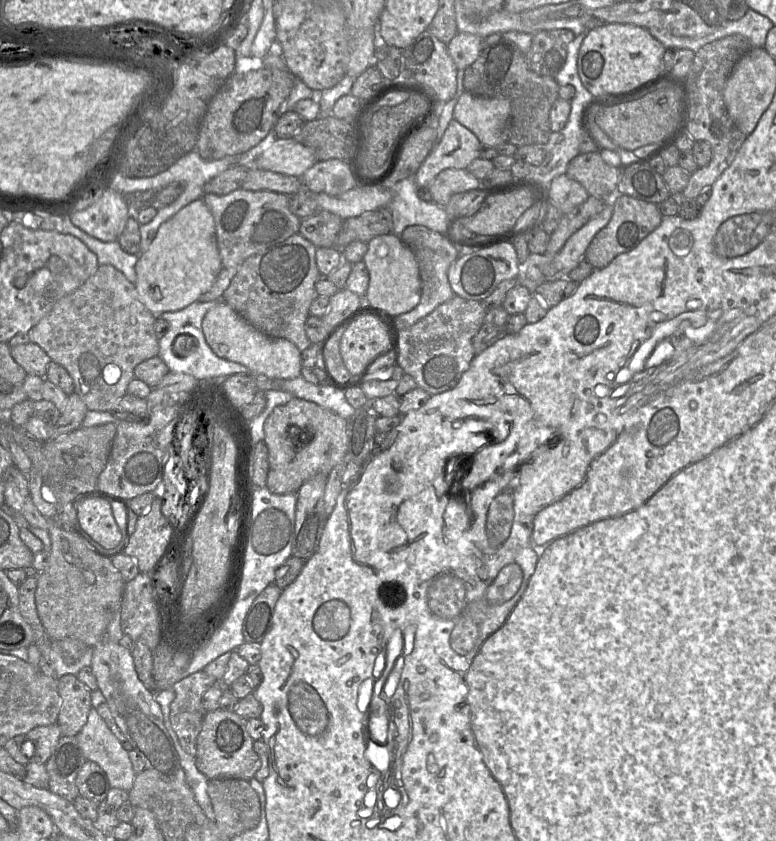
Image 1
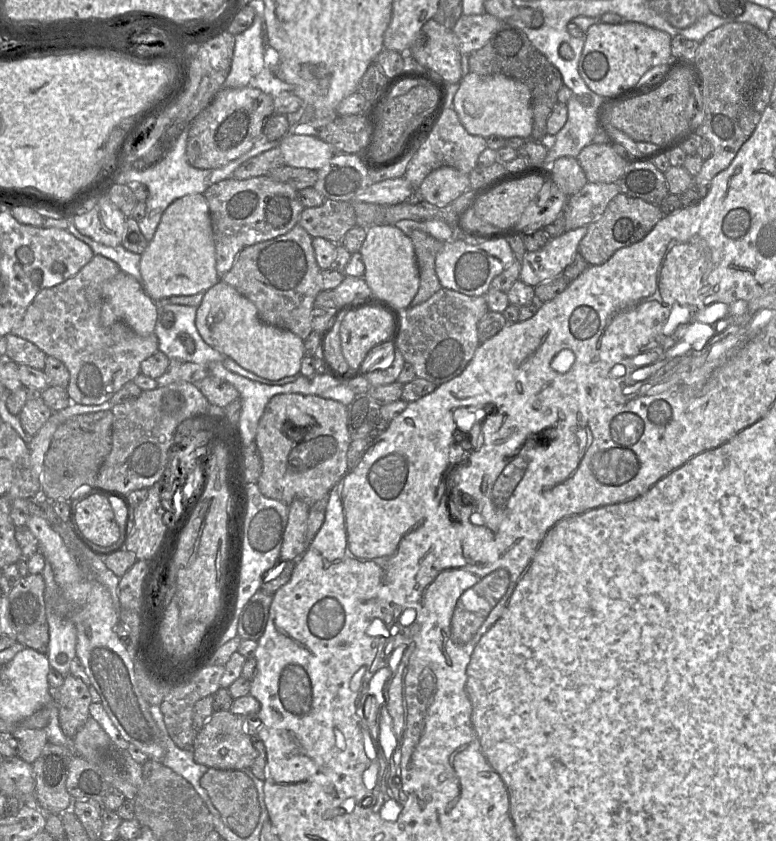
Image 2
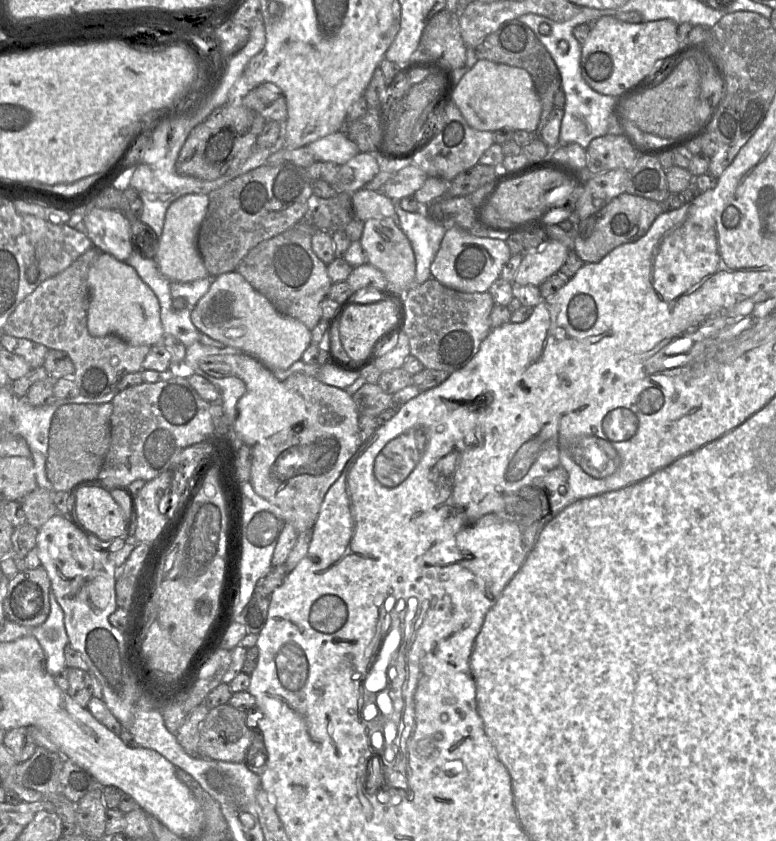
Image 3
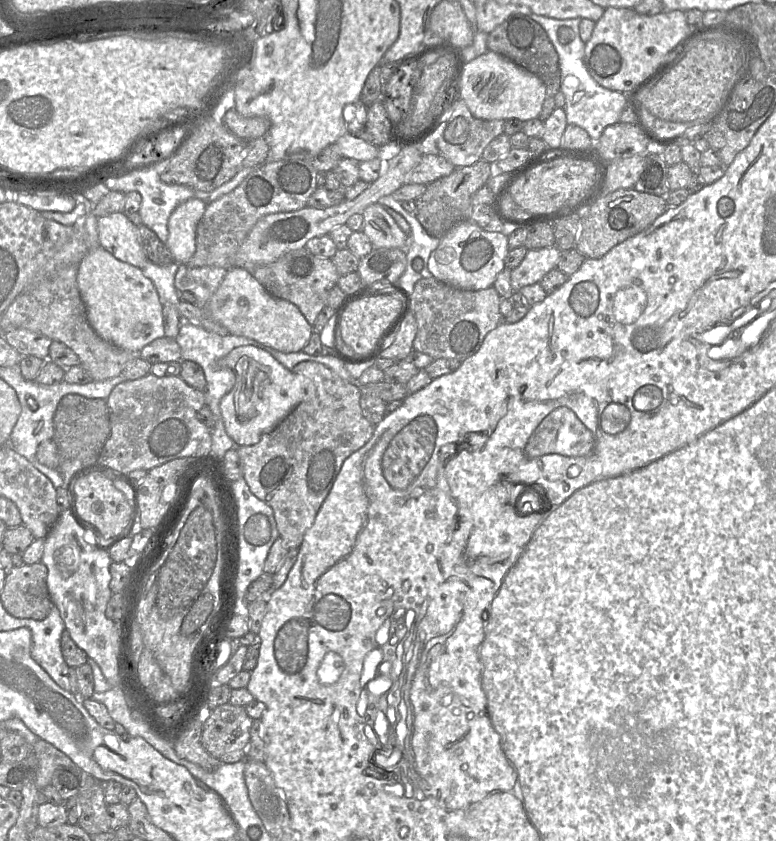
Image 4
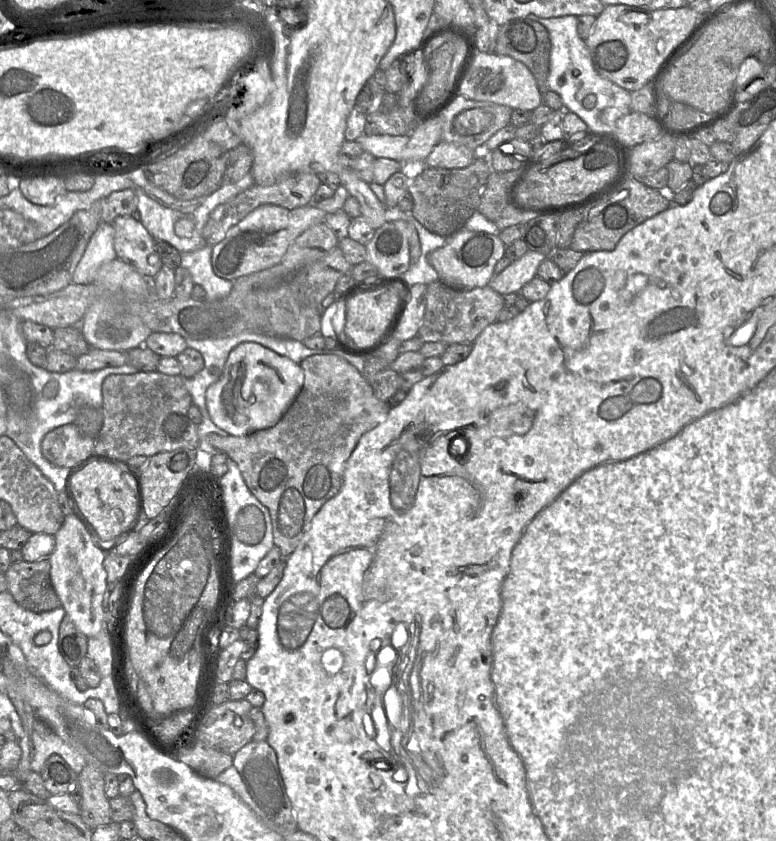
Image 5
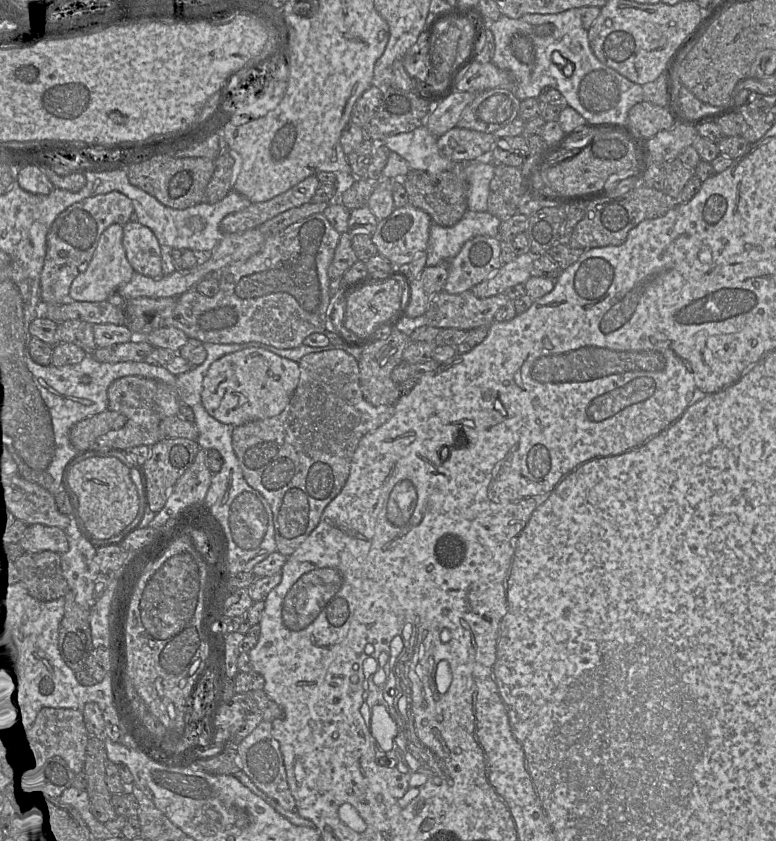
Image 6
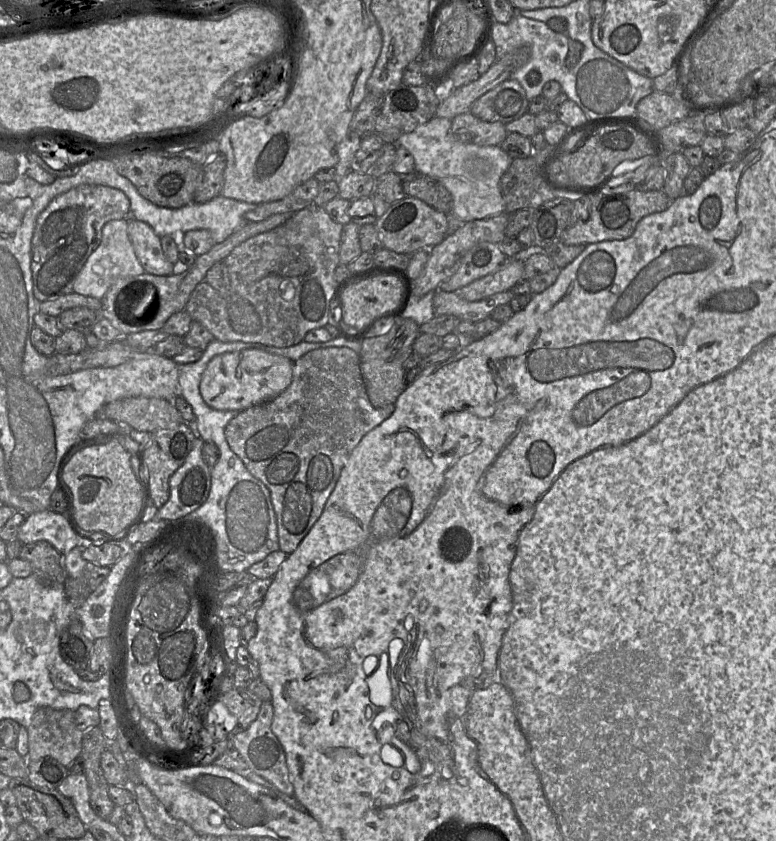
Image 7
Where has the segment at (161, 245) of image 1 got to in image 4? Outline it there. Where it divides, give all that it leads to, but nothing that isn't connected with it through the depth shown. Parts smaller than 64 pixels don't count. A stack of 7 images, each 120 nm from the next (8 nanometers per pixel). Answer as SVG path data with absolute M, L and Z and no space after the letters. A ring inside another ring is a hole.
M192 198L178 205L171 213L166 246L174 262L187 264L193 257L196 249L196 228L205 209L206 204L202 200Z

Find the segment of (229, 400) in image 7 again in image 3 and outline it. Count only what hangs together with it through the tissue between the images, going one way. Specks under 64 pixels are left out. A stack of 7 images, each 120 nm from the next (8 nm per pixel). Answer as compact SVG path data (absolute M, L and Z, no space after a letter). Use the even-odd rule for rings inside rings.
M245 353L206 356L199 360L199 369L216 378L235 376L245 383L246 392L236 405L234 429L249 447L282 430L299 427L306 418L303 397L288 390L269 368L249 358Z

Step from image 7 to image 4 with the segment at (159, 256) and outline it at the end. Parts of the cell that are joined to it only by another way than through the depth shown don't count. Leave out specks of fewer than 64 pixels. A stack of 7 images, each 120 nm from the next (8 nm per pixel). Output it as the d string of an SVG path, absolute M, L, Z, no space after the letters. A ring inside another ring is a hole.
M124 213L98 217L99 245L118 260L144 268L148 259L139 242L139 228Z

